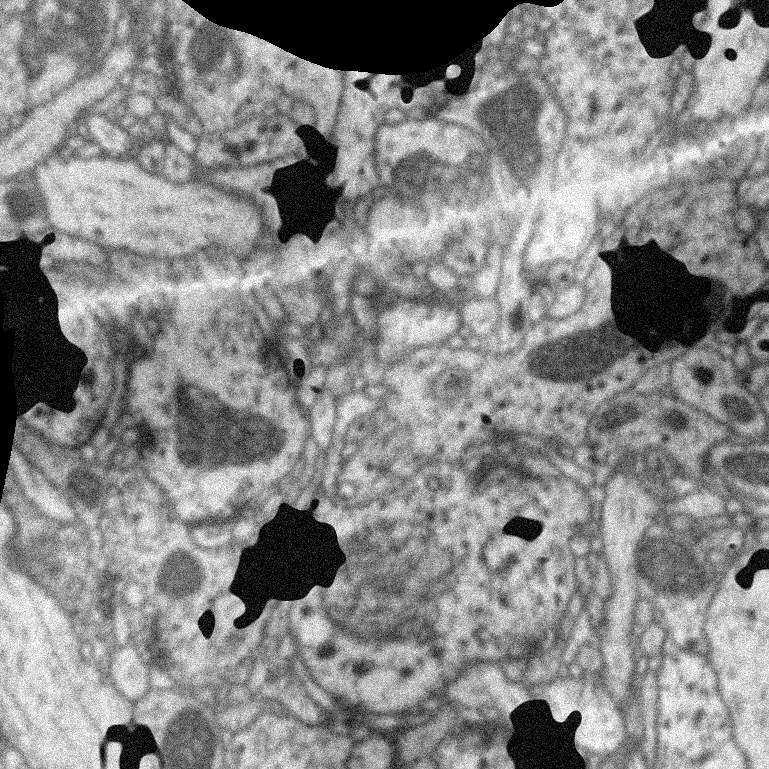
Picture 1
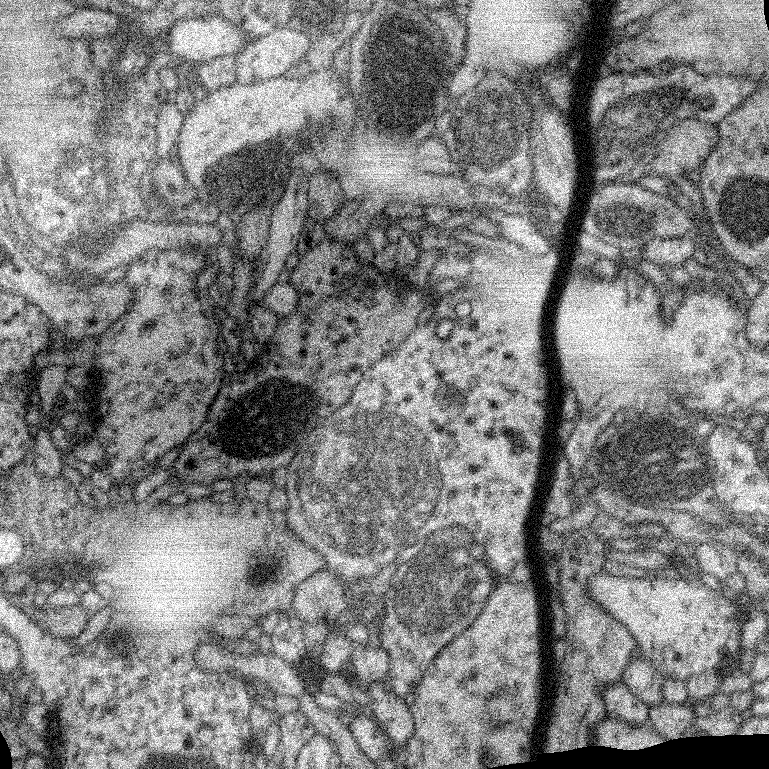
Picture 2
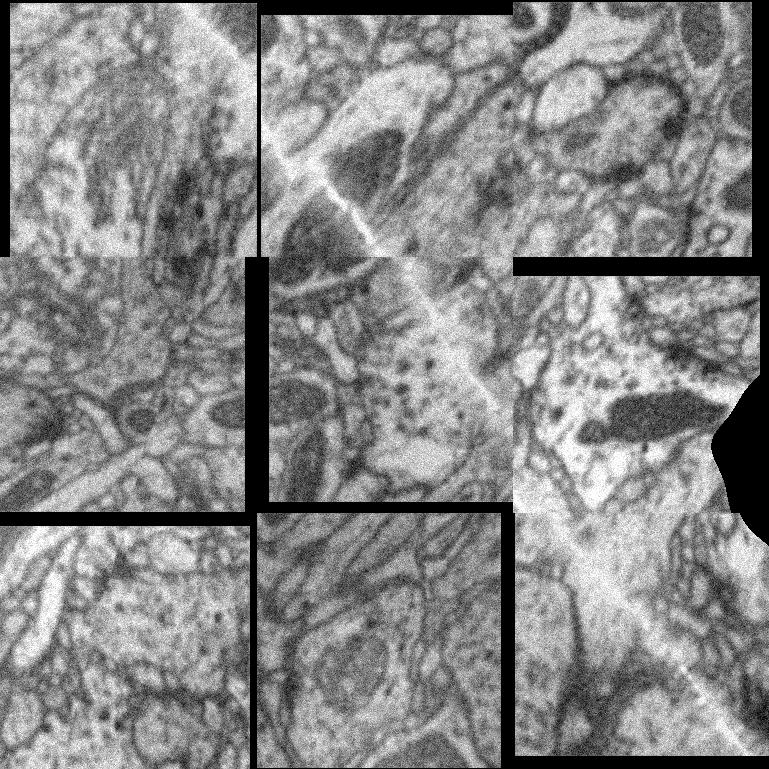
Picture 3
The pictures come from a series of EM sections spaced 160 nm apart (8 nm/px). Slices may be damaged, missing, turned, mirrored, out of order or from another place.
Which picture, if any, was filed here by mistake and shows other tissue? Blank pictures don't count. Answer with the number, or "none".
none

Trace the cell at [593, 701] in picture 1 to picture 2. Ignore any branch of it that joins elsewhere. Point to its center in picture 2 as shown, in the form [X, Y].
[682, 627]

